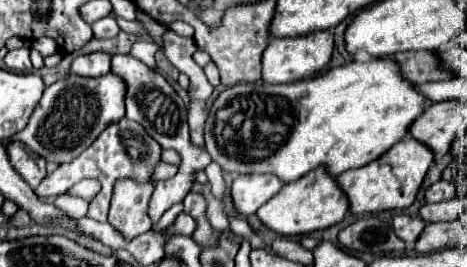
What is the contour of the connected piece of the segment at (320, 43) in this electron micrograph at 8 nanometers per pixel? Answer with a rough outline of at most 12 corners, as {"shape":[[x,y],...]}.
{"shape":[[330,30],[272,38],[262,80],[286,84],[330,62]]}

